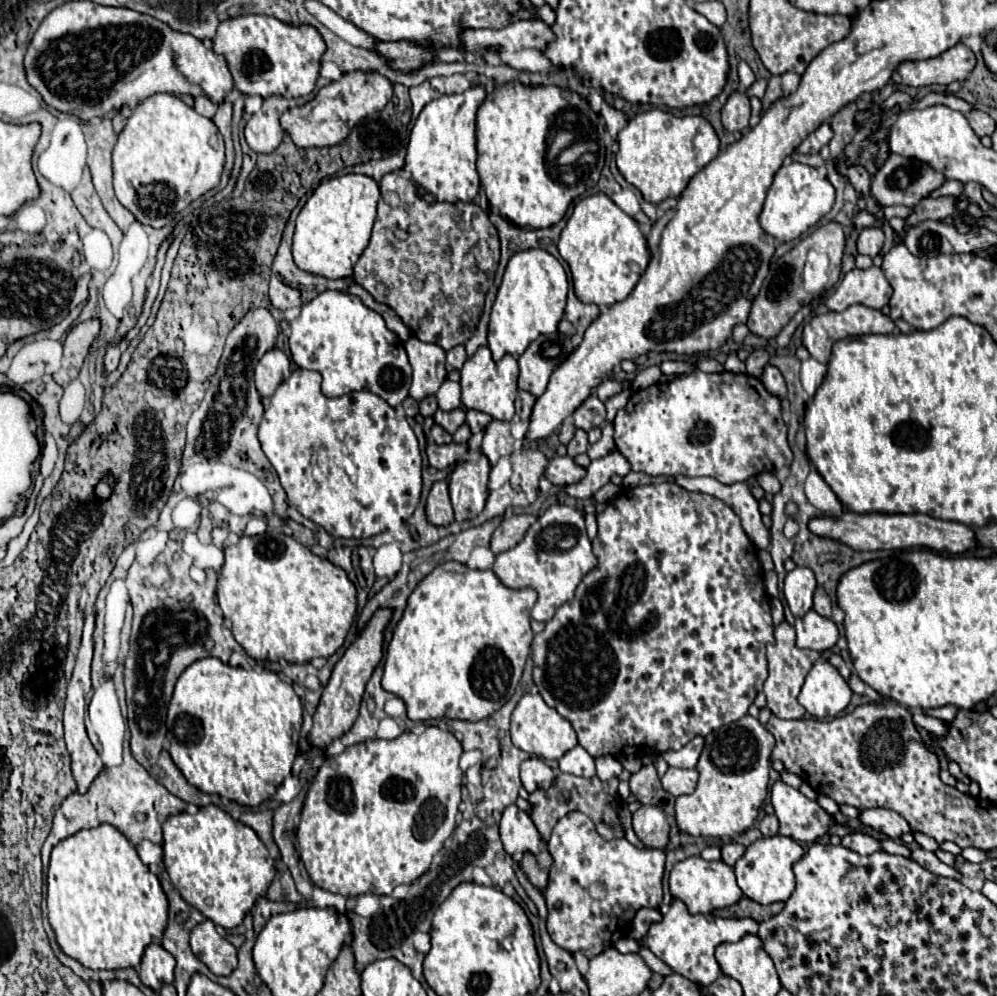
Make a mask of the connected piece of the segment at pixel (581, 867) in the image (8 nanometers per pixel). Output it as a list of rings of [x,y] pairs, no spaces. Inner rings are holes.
[[[570,812],[568,816],[560,818],[558,824],[552,830],[552,836],[548,840],[548,850],[554,858],[552,870],[550,870],[550,882],[544,892],[546,904],[548,904],[548,932],[552,940],[568,950],[568,952],[582,952],[584,956],[592,958],[600,954],[602,950],[614,946],[624,934],[626,934],[626,924],[634,918],[634,914],[648,906],[648,908],[658,908],[662,902],[662,874],[664,874],[664,850],[642,850],[630,844],[626,838],[620,840],[604,840],[592,820],[582,814],[582,812]],[[592,884],[604,884],[606,896],[602,900],[596,900],[590,896],[590,886]]]

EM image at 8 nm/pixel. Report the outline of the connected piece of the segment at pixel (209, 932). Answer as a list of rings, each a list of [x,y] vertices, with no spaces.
[[[210,920],[194,926],[190,934],[190,948],[216,976],[230,976],[238,964],[236,948],[216,932],[214,922]]]

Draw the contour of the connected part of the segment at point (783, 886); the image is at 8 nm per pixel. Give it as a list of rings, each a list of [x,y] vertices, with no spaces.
[[[782,834],[770,836],[770,838],[760,838],[756,842],[752,842],[744,856],[734,864],[734,872],[736,872],[736,880],[740,890],[756,900],[758,904],[772,904],[772,902],[786,902],[790,898],[790,894],[794,892],[794,874],[792,874],[792,866],[804,856],[802,846]]]

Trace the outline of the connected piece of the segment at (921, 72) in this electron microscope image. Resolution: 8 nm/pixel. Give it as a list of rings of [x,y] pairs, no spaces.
[[[956,44],[936,58],[900,64],[898,74],[902,76],[904,84],[922,88],[928,84],[950,84],[954,80],[962,82],[974,70],[974,66],[974,52],[964,44]]]

